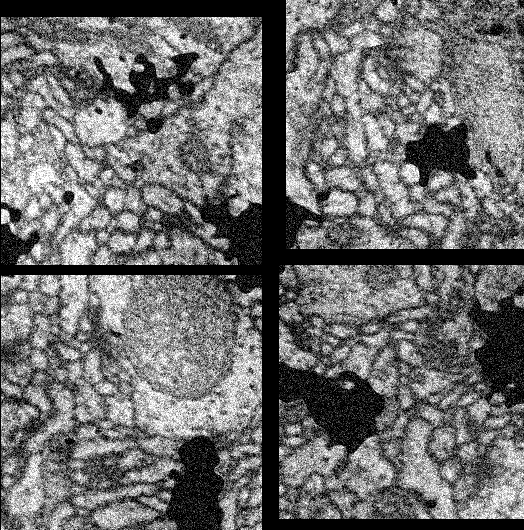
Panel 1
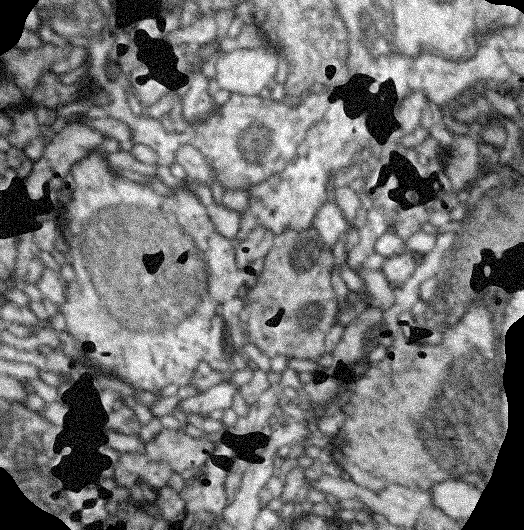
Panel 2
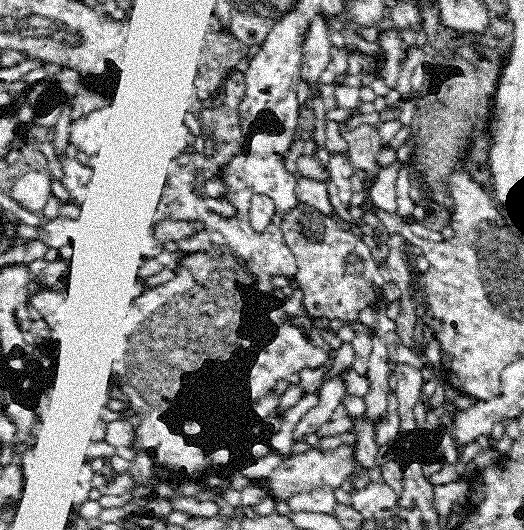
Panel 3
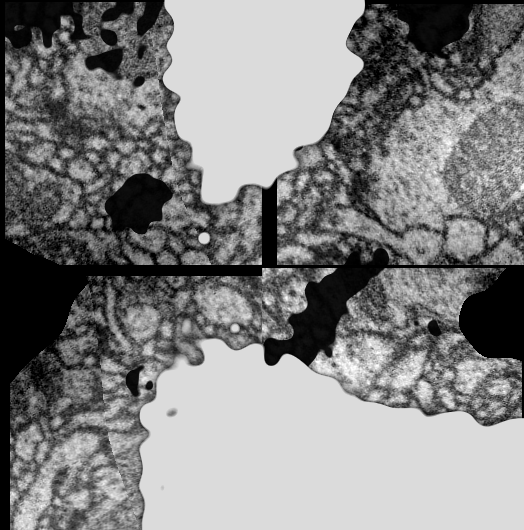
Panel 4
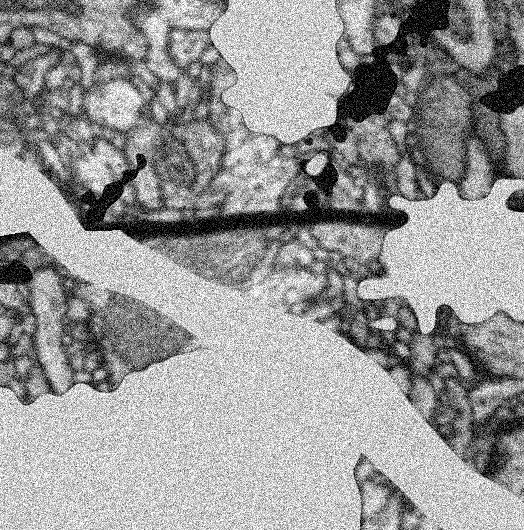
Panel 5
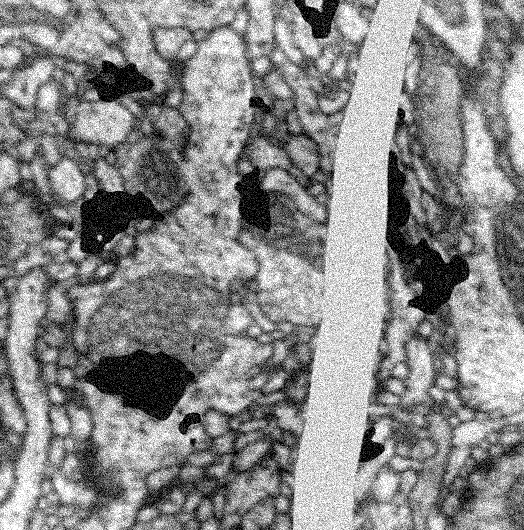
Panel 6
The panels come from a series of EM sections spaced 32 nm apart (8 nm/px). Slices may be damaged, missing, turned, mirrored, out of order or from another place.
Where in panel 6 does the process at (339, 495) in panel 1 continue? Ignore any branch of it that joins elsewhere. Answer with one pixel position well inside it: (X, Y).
(282, 527)

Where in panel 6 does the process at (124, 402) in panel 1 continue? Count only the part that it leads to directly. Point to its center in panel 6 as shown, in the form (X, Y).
(61, 423)

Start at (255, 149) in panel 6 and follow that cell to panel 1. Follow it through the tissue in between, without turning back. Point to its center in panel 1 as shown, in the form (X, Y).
(347, 179)

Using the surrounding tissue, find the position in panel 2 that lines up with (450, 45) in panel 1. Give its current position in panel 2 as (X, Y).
(497, 181)

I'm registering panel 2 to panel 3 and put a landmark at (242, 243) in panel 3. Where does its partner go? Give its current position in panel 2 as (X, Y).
(220, 262)

